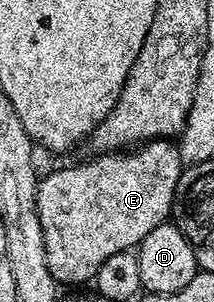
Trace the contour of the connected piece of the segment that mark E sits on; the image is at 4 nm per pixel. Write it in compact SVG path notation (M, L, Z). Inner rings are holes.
M170 139L148 141L129 151L103 153L92 159L83 165L52 170L39 180L36 191L36 211L40 215L40 227L44 227L48 271L52 271L55 281L63 286L93 282L100 267L104 267L112 255L131 252L148 231L156 231L156 227L167 224L174 207L176 183L184 168L178 146Z

